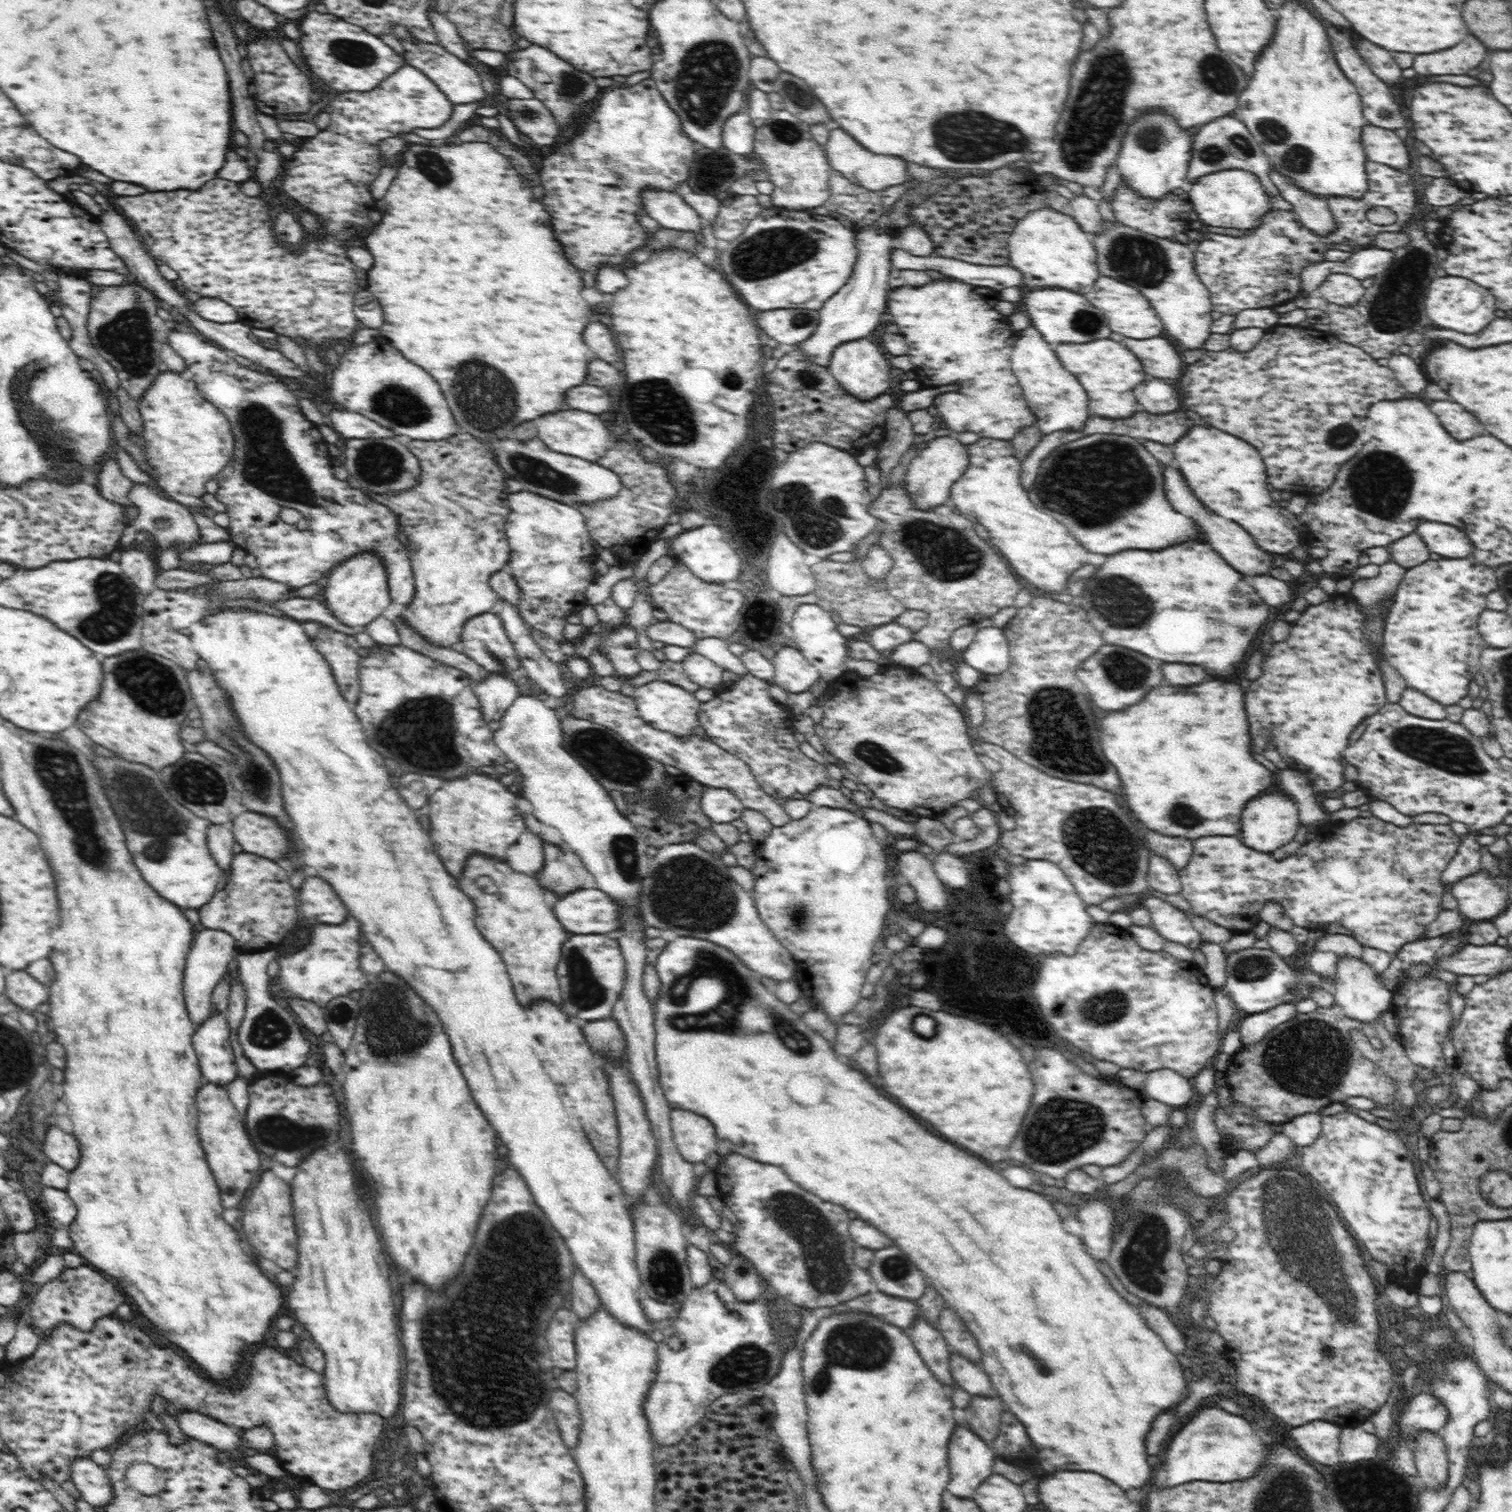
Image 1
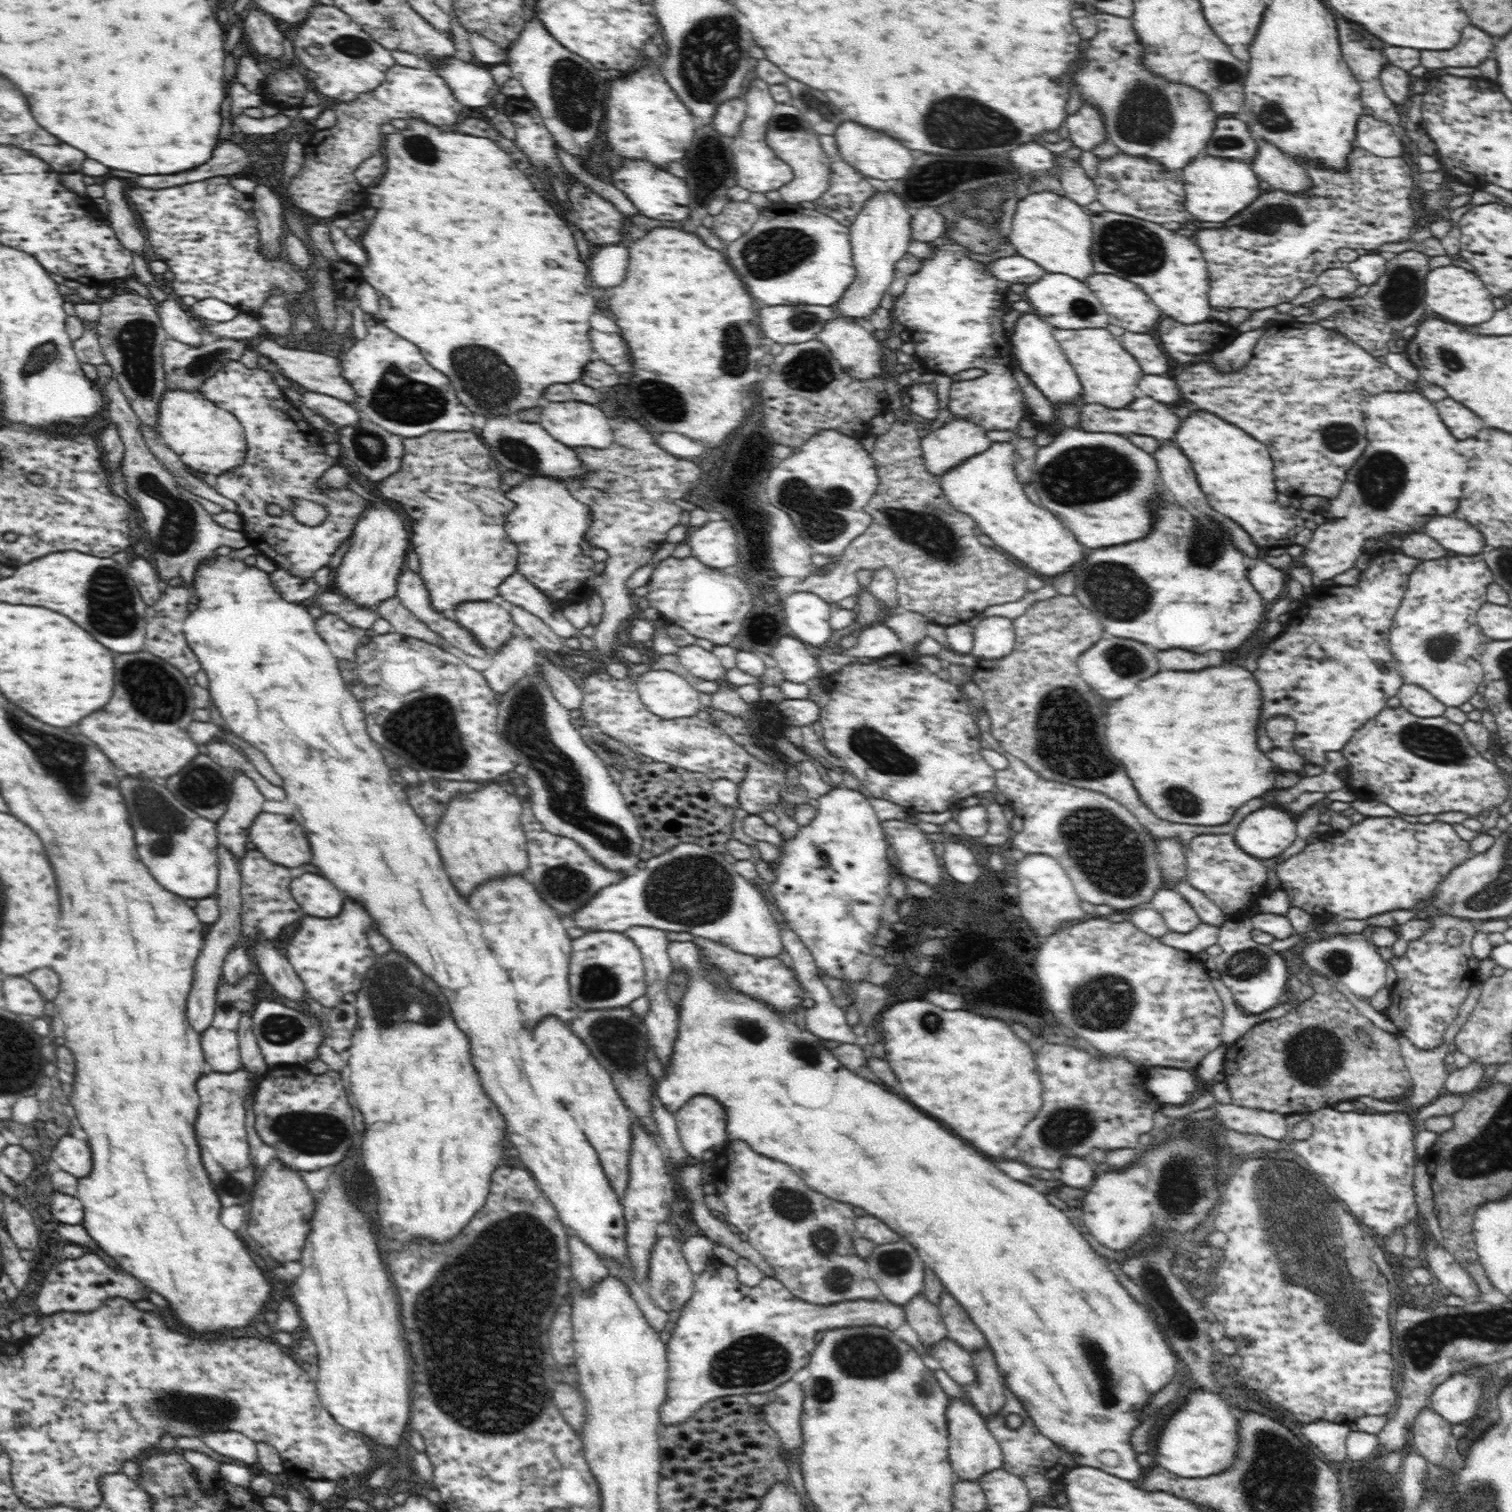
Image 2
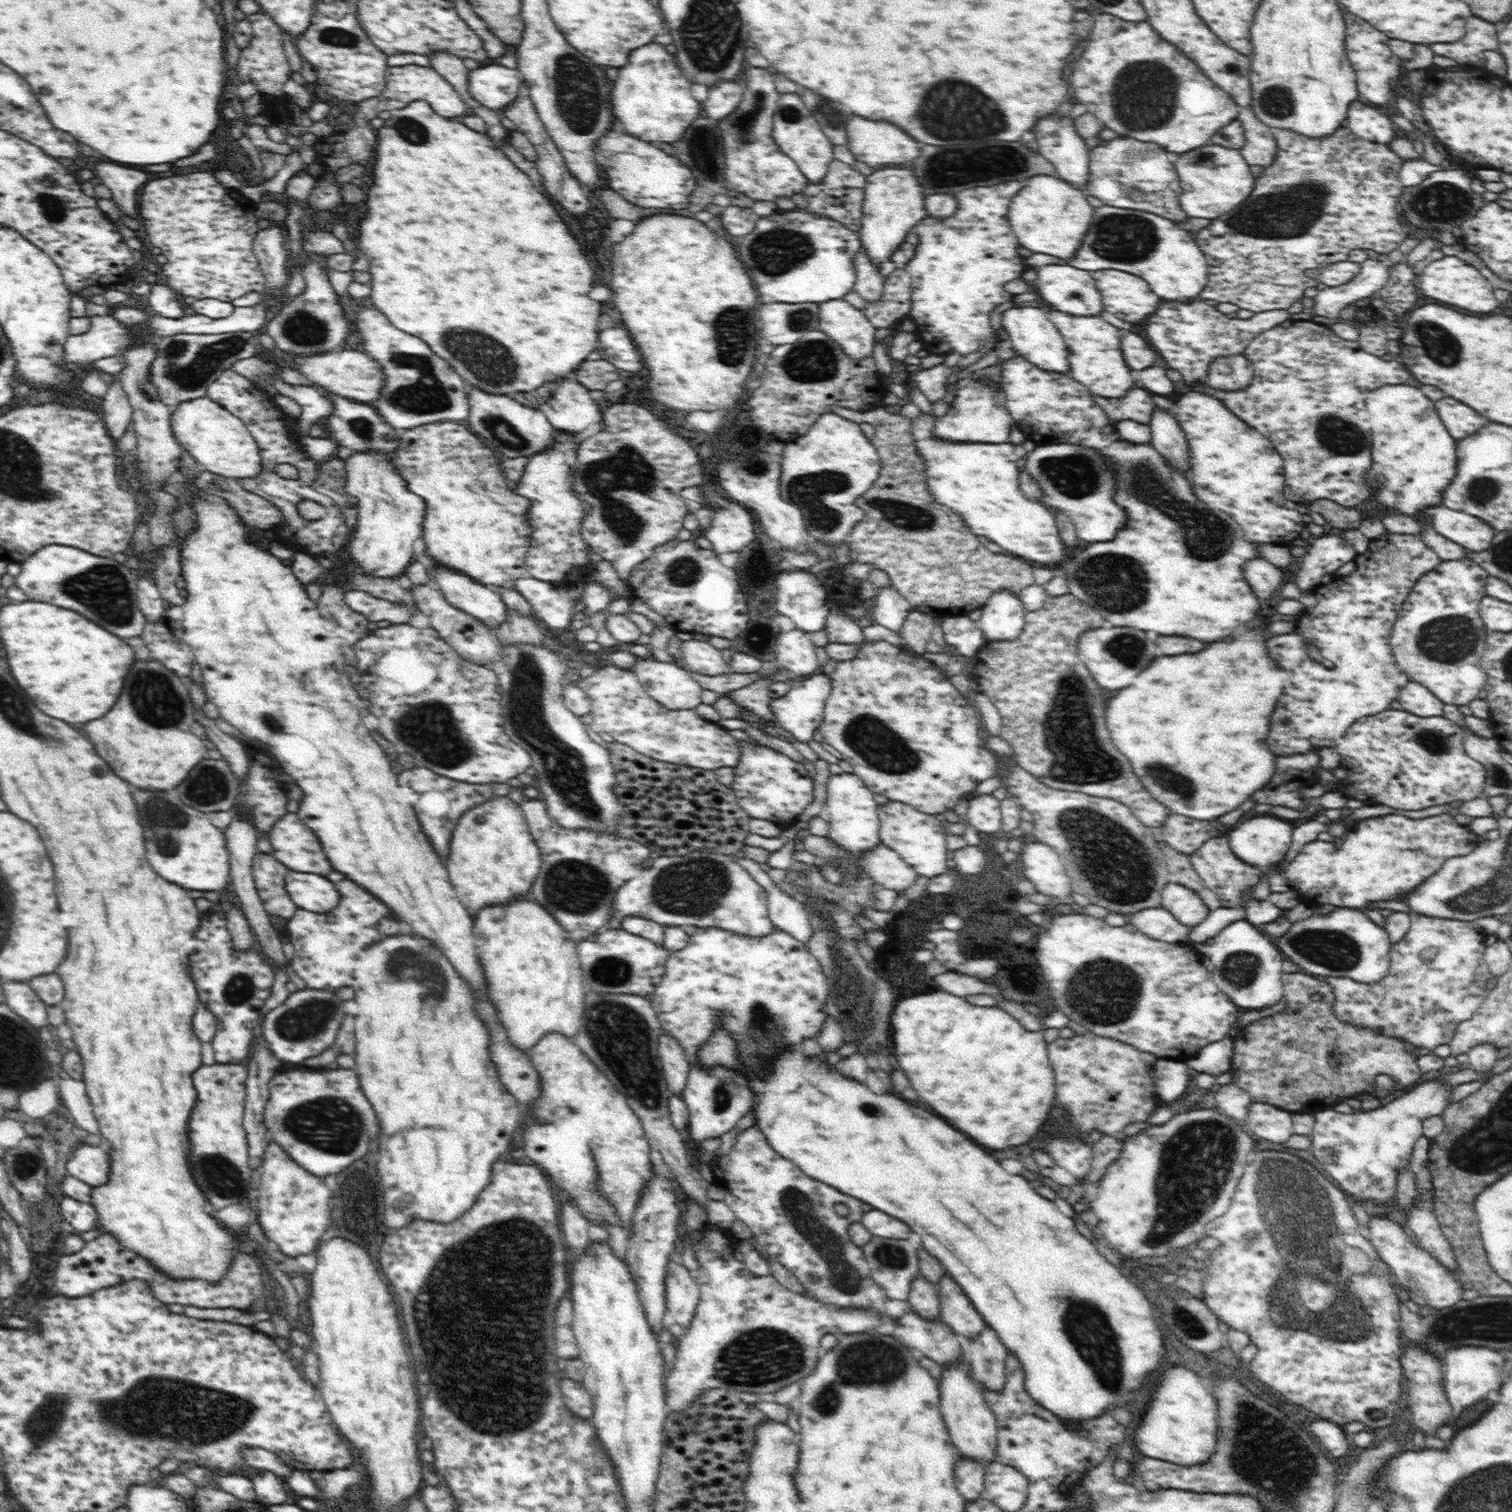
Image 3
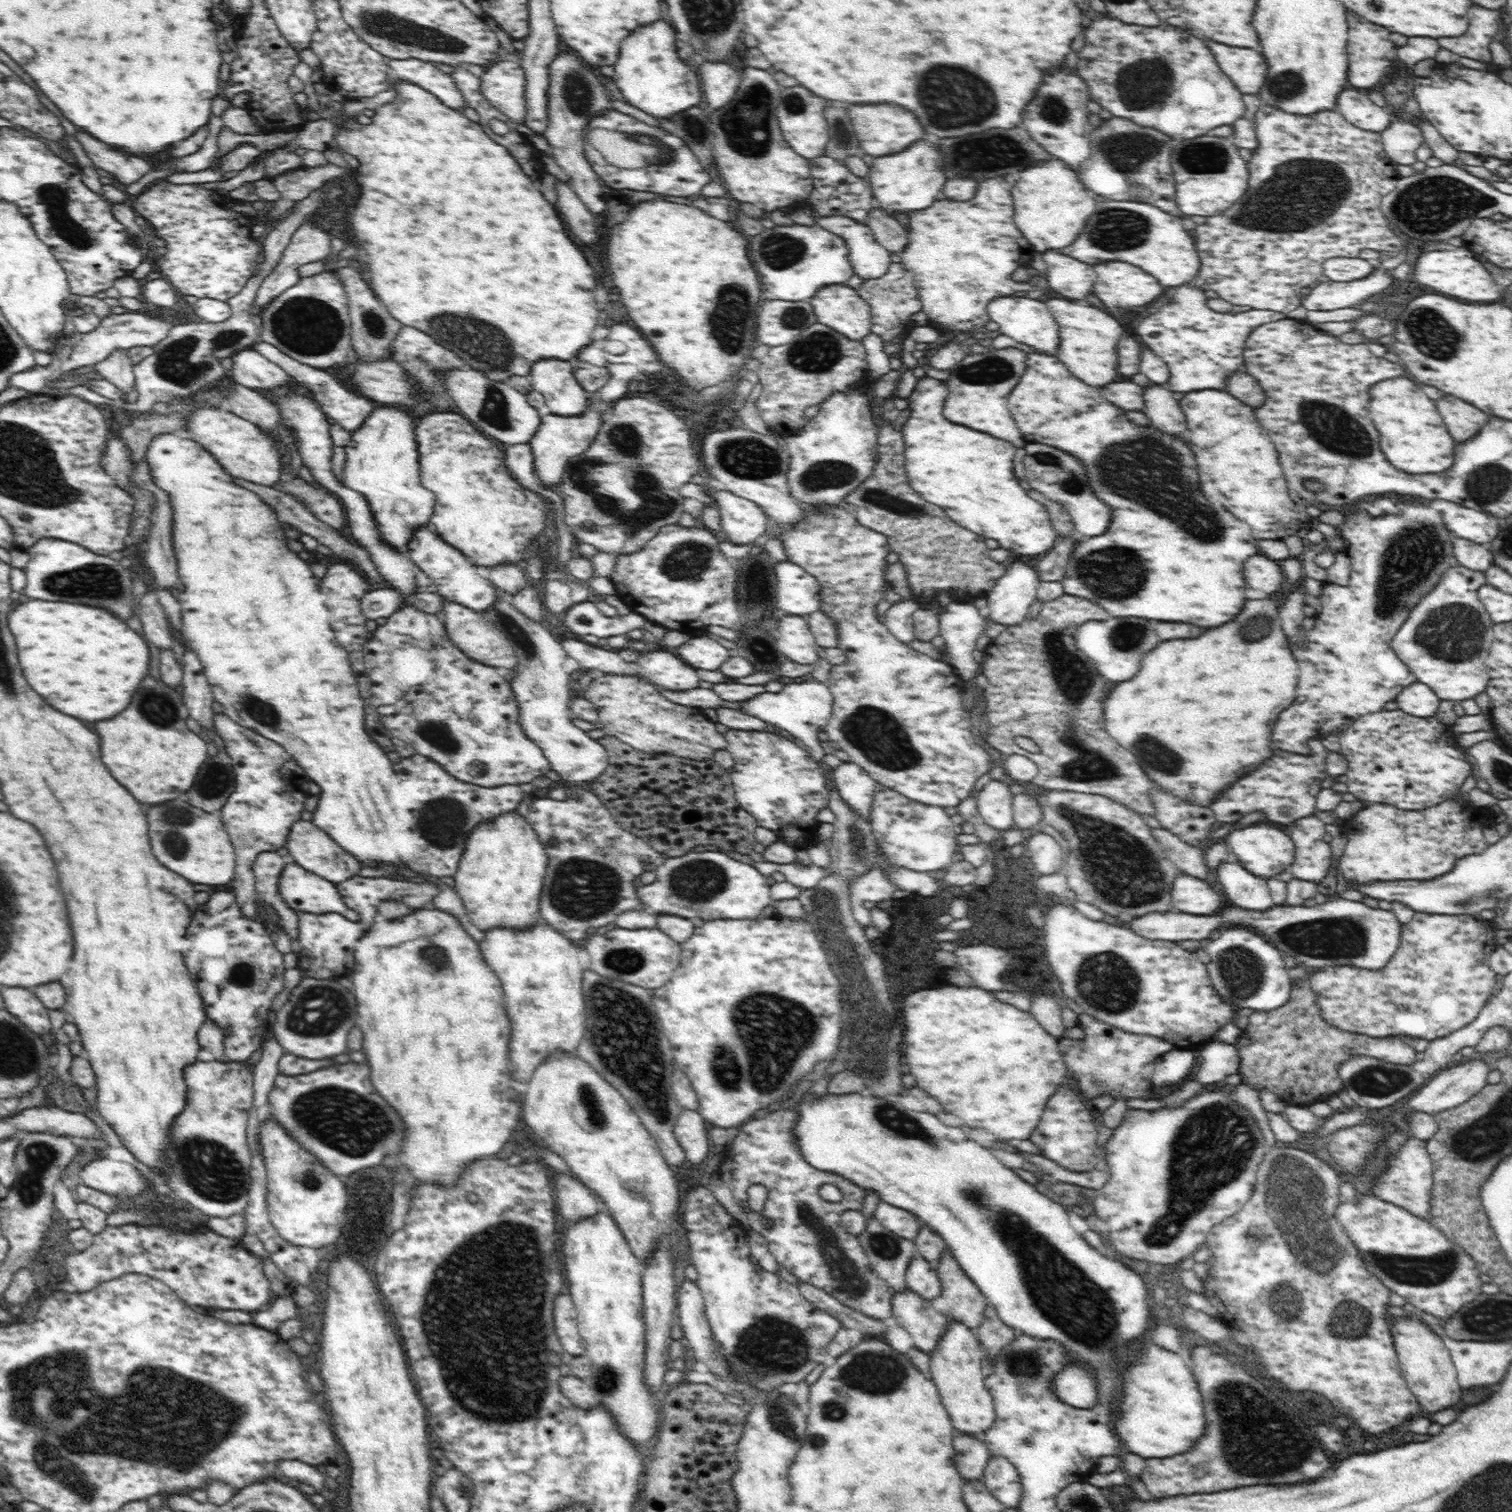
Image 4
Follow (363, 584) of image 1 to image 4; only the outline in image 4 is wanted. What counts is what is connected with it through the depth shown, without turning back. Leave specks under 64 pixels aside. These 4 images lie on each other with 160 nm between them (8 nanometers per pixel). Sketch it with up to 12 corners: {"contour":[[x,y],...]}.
{"contour":[[379,404],[345,447],[342,483],[380,539],[429,524],[418,418]]}

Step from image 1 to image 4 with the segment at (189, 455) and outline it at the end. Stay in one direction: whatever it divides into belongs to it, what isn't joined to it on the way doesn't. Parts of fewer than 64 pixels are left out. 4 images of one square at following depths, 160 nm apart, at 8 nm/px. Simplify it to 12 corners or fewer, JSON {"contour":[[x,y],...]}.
{"contour":[[195,408],[186,433],[228,474],[274,487],[283,455],[257,424]]}

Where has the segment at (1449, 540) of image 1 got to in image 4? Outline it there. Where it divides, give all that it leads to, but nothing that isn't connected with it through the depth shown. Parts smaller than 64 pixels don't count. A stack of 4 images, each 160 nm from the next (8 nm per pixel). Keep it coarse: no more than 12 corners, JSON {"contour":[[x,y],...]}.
{"contour":[[1432,500],[1456,537],[1488,545],[1499,518],[1448,500]]}

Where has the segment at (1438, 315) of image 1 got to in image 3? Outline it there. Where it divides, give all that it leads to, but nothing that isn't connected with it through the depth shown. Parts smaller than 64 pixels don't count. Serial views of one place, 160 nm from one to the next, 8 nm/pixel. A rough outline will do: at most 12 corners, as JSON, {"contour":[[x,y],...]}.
{"contour":[[1456,256],[1423,264],[1424,296],[1474,314],[1500,306],[1494,286]]}

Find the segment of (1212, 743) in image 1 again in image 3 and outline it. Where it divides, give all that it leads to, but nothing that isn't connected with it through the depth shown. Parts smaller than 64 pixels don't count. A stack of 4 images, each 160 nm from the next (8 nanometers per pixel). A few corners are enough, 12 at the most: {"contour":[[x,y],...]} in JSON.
{"contour":[[1266,630],[1156,658],[1106,726],[1148,793],[1217,821],[1276,770]]}

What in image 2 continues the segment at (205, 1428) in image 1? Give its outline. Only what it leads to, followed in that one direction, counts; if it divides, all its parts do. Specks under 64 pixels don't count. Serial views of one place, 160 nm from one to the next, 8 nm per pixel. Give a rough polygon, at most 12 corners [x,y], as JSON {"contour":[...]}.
{"contour":[[204,1432],[222,1456],[258,1464],[256,1442],[240,1432]]}

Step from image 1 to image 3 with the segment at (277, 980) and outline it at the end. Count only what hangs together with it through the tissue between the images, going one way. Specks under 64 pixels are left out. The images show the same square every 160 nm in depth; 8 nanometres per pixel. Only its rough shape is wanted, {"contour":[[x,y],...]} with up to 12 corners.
{"contour":[[338,880],[328,918],[297,910],[288,963],[308,988],[352,986],[388,906]]}

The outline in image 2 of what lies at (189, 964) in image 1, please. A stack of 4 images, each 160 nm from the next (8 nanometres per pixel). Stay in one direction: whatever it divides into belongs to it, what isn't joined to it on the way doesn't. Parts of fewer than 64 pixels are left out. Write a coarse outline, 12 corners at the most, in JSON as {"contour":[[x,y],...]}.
{"contour":[[218,844],[219,919],[204,936],[186,1000],[202,1033],[228,951],[242,940],[237,858]]}

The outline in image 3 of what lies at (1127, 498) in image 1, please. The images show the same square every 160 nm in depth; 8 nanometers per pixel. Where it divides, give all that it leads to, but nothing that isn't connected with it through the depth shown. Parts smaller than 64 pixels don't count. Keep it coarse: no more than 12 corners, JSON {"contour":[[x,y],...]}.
{"contour":[[1038,445],[1026,470],[1078,538],[1126,526],[1114,472],[1092,448]]}

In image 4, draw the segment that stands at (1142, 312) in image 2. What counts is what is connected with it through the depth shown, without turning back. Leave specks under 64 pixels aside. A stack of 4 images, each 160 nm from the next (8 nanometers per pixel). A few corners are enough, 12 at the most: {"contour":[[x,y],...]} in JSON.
{"contour":[[1132,264],[1093,268],[1110,313],[1150,305],[1165,290]]}

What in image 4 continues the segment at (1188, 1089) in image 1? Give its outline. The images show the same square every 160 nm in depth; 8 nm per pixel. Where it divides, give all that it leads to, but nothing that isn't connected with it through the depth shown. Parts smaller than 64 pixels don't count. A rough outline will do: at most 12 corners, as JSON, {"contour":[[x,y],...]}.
{"contour":[[1169,1050],[1153,1067],[1156,1089],[1175,1086],[1196,1066],[1192,1050]]}

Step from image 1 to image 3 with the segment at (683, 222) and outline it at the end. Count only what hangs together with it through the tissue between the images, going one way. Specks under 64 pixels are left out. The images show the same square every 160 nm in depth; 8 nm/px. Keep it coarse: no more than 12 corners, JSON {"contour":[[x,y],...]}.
{"contour":[[626,132],[596,141],[610,188],[644,208],[686,208],[694,175]]}

